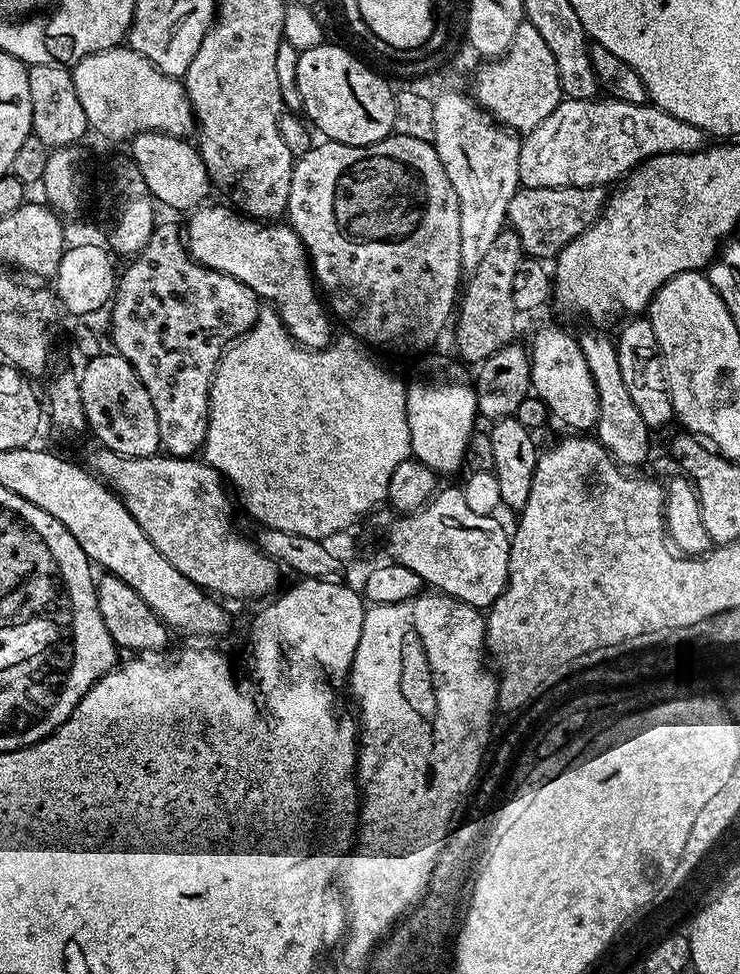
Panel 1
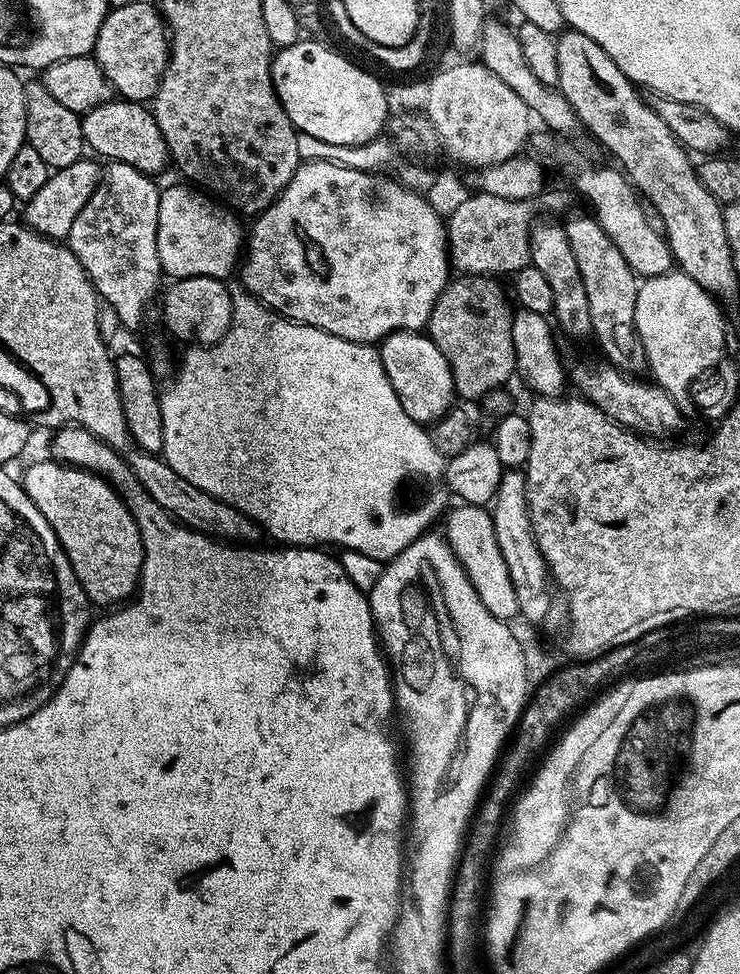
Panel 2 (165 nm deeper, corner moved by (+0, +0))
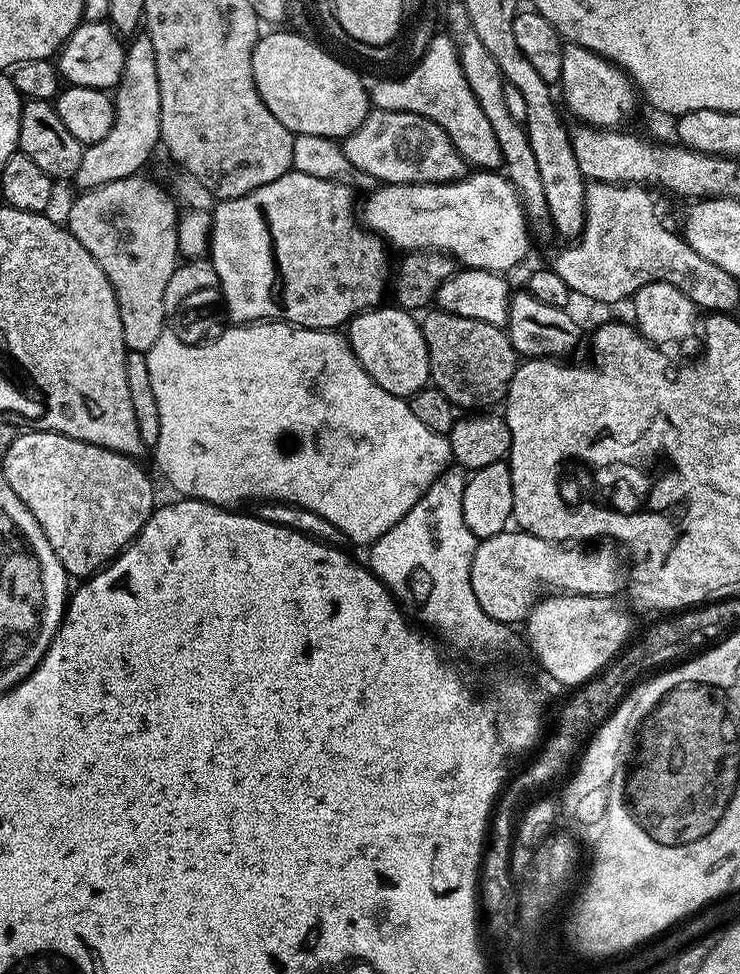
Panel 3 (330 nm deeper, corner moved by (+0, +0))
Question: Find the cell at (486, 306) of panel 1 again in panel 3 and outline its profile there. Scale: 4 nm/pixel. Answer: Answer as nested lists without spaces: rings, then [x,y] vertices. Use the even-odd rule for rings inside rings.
[[[439,310],[425,311],[423,316],[420,329],[426,338],[431,387],[442,390],[460,410],[488,410],[491,404],[499,405],[508,395],[508,383],[518,363],[507,331],[490,322],[478,322],[478,318],[462,318]]]

